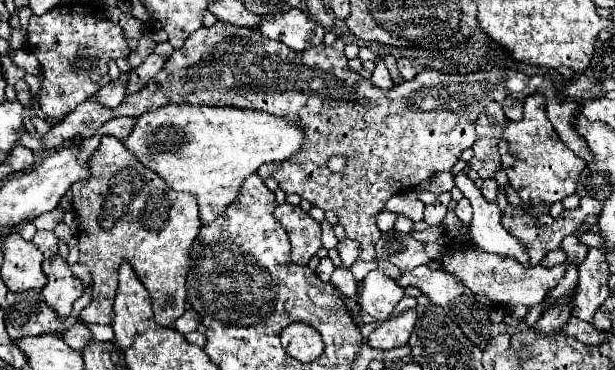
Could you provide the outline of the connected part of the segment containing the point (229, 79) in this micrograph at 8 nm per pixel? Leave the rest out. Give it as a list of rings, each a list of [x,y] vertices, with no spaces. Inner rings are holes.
[[[218,21],[214,27],[202,27],[194,35],[190,35],[184,47],[174,51],[174,55],[166,61],[164,69],[154,77],[154,81],[142,87],[140,93],[124,97],[124,101],[116,109],[106,109],[98,105],[96,101],[86,101],[78,105],[70,115],[66,115],[62,123],[54,125],[46,135],[26,133],[22,141],[18,141],[18,145],[30,151],[52,151],[70,143],[70,139],[78,139],[78,135],[82,135],[82,139],[92,137],[100,125],[104,125],[106,121],[114,117],[142,115],[144,111],[156,111],[158,107],[164,107],[168,103],[254,109],[254,111],[266,111],[270,115],[290,119],[292,123],[298,121],[300,127],[304,129],[302,151],[298,151],[298,155],[292,155],[290,159],[282,163],[266,165],[268,173],[278,181],[284,193],[296,193],[324,211],[334,211],[334,215],[338,217],[340,225],[346,231],[346,237],[356,239],[360,243],[360,259],[372,261],[374,245],[382,235],[376,227],[376,215],[380,209],[384,209],[386,201],[396,193],[408,191],[408,187],[410,189],[418,187],[422,181],[434,177],[436,173],[450,171],[454,163],[460,159],[462,151],[472,147],[476,119],[492,99],[500,103],[504,101],[502,105],[504,105],[506,117],[510,121],[518,121],[522,117],[524,99],[536,91],[542,93],[544,97],[553,98],[550,101],[547,99],[546,114],[554,125],[556,133],[560,135],[562,143],[584,161],[588,163],[594,161],[594,155],[590,153],[586,141],[574,131],[574,115],[580,113],[582,105],[576,99],[566,99],[566,95],[562,95],[556,89],[554,81],[548,75],[536,77],[536,75],[524,75],[510,69],[490,69],[490,71],[460,75],[460,73],[440,73],[440,71],[426,69],[418,73],[412,81],[404,81],[400,85],[394,85],[394,89],[390,91],[382,91],[348,67],[342,39],[336,39],[336,45],[320,43],[314,47],[306,47],[302,51],[294,51],[280,41],[266,39],[258,29],[236,27],[236,25]],[[332,155],[346,157],[348,165],[342,173],[332,173],[326,167]]]

